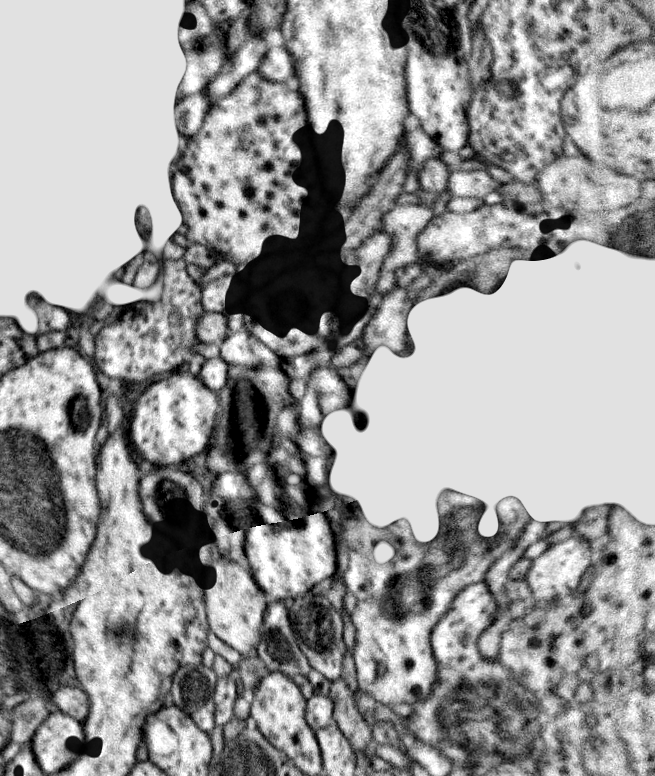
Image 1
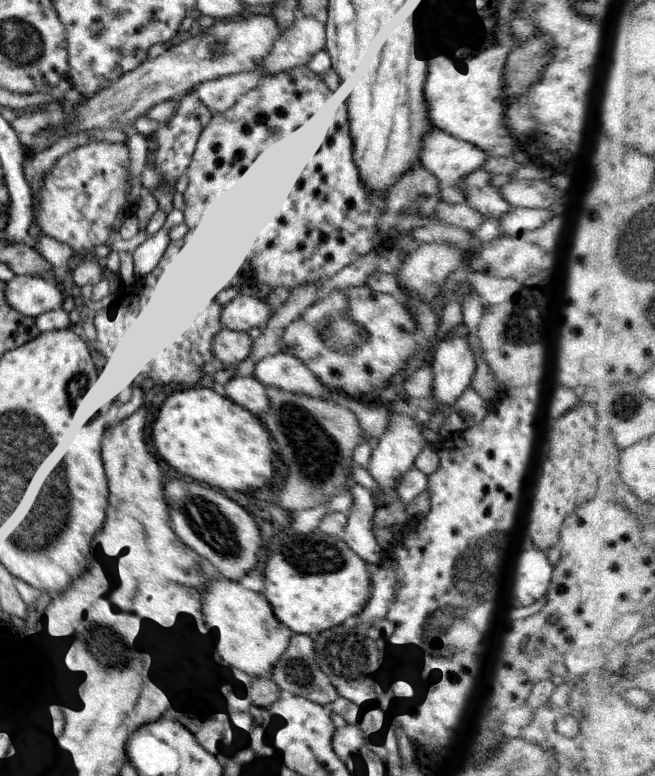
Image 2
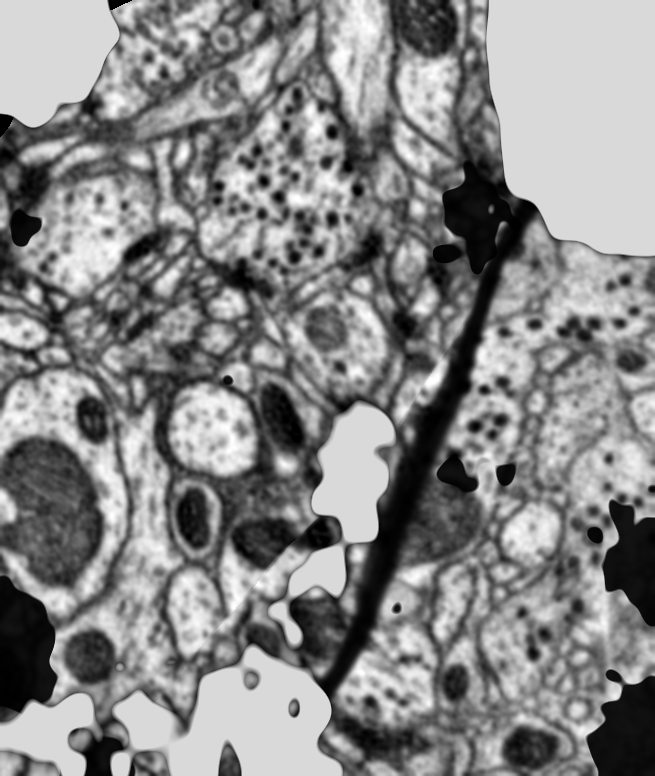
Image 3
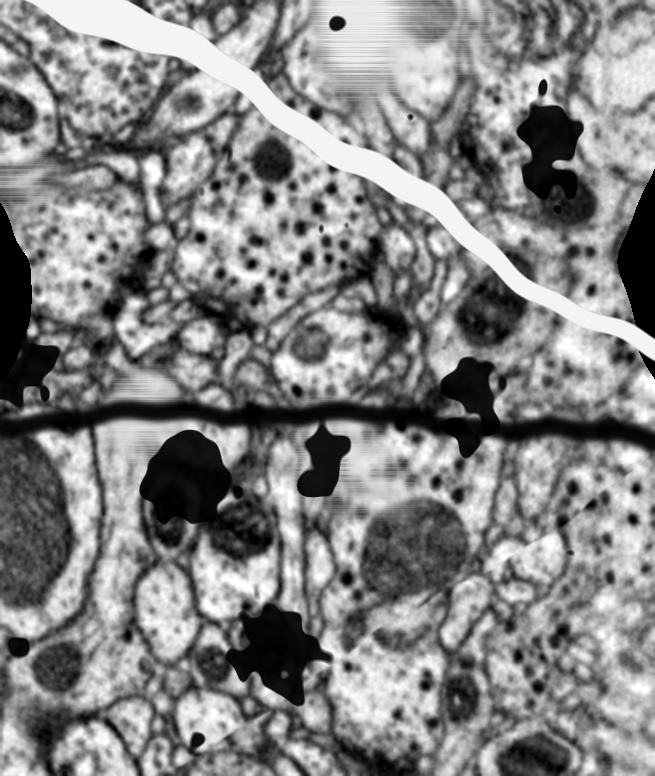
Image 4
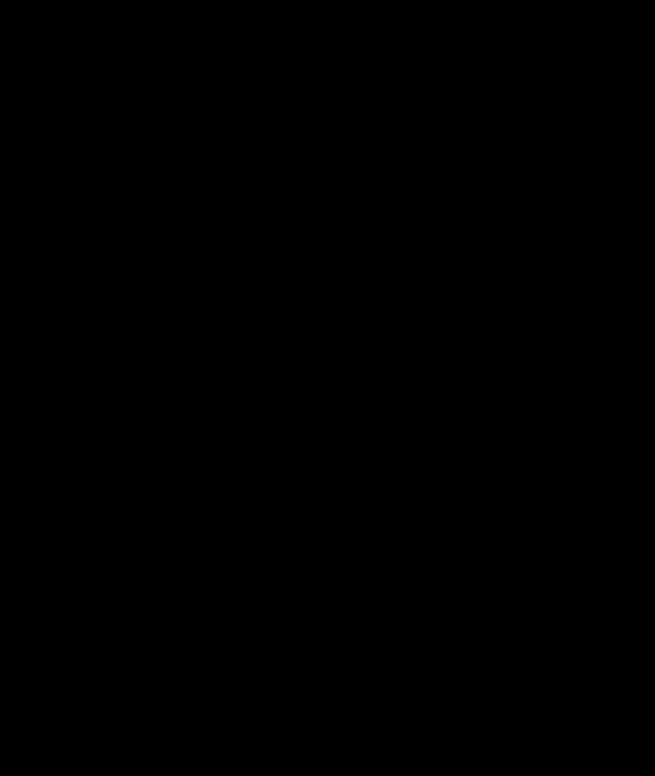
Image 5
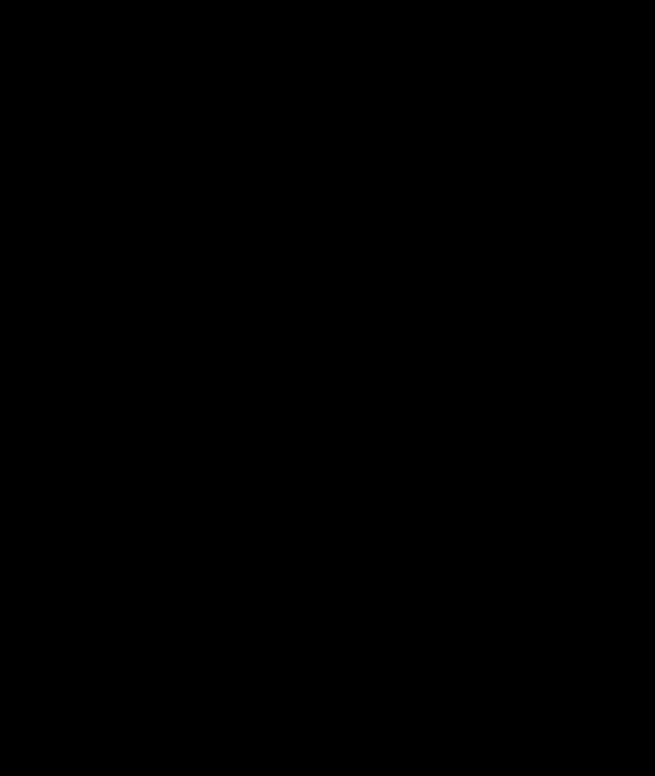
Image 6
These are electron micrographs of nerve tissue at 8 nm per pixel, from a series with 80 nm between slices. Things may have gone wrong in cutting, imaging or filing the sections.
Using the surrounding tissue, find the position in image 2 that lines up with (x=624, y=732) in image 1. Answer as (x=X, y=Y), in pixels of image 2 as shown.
(x=605, y=740)

